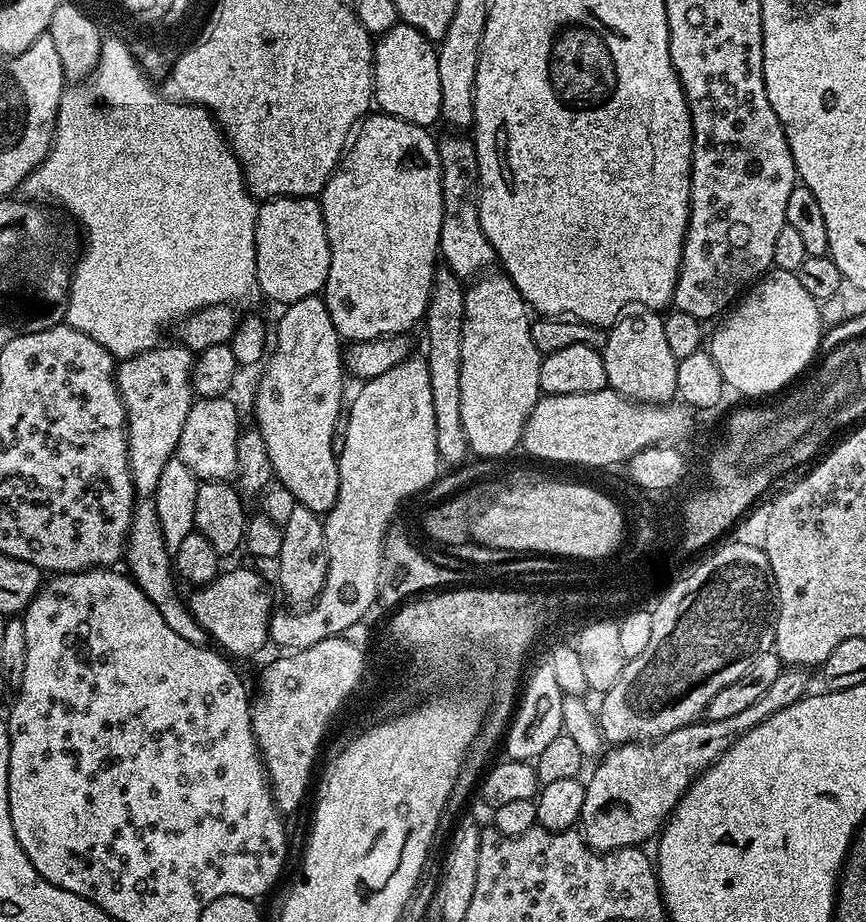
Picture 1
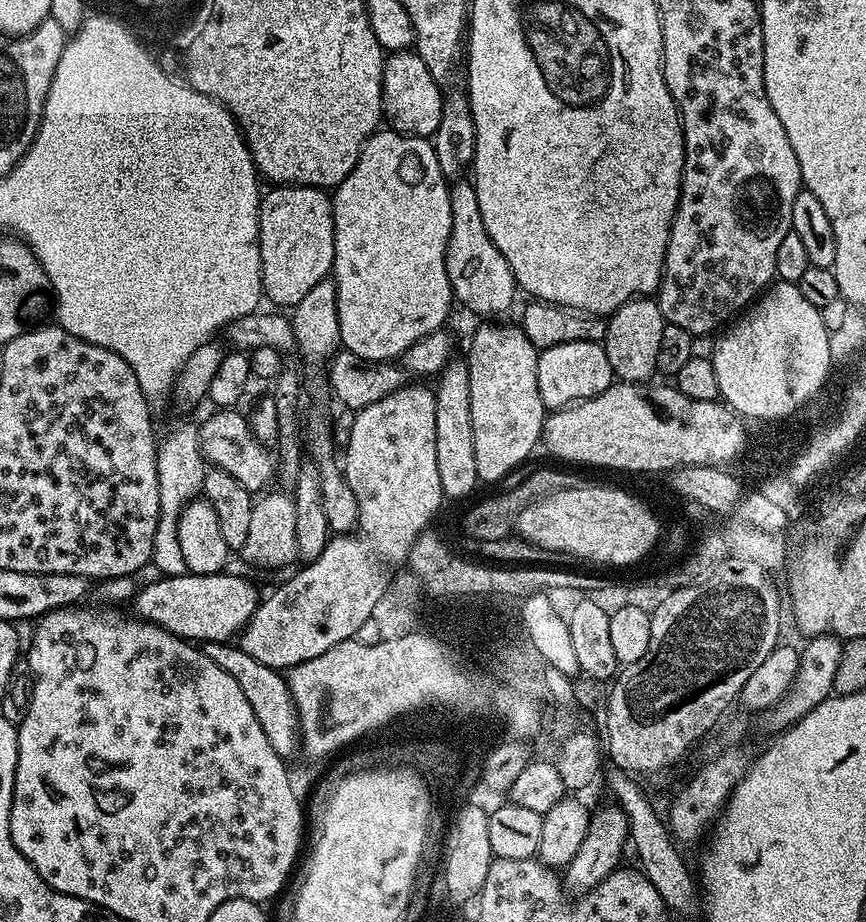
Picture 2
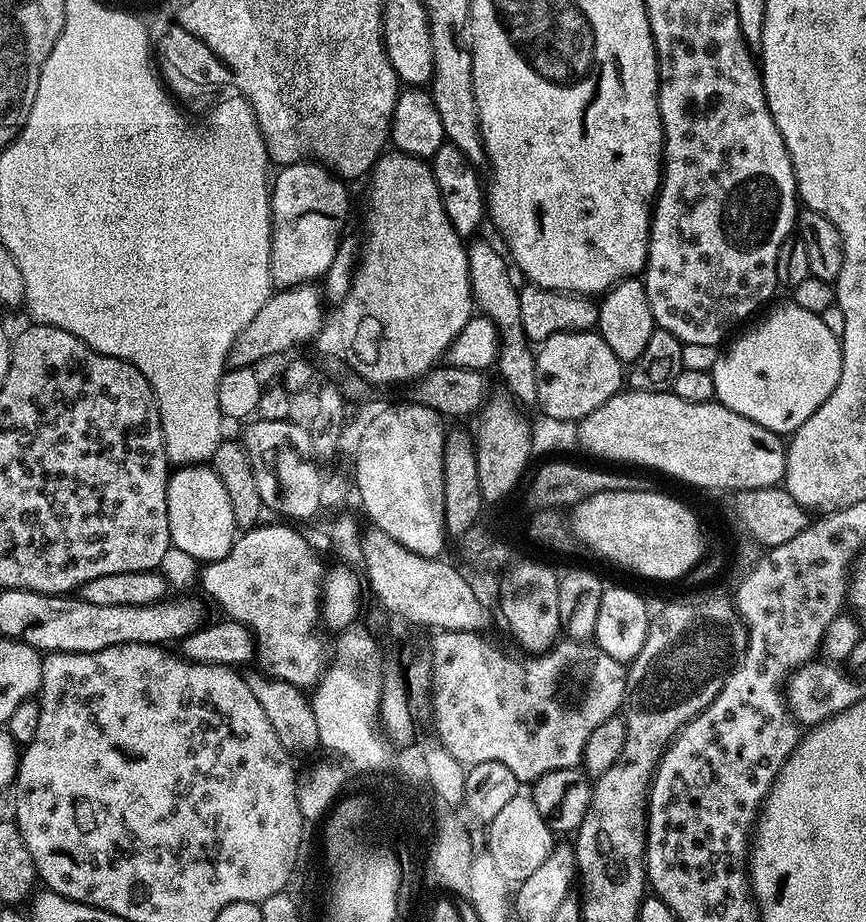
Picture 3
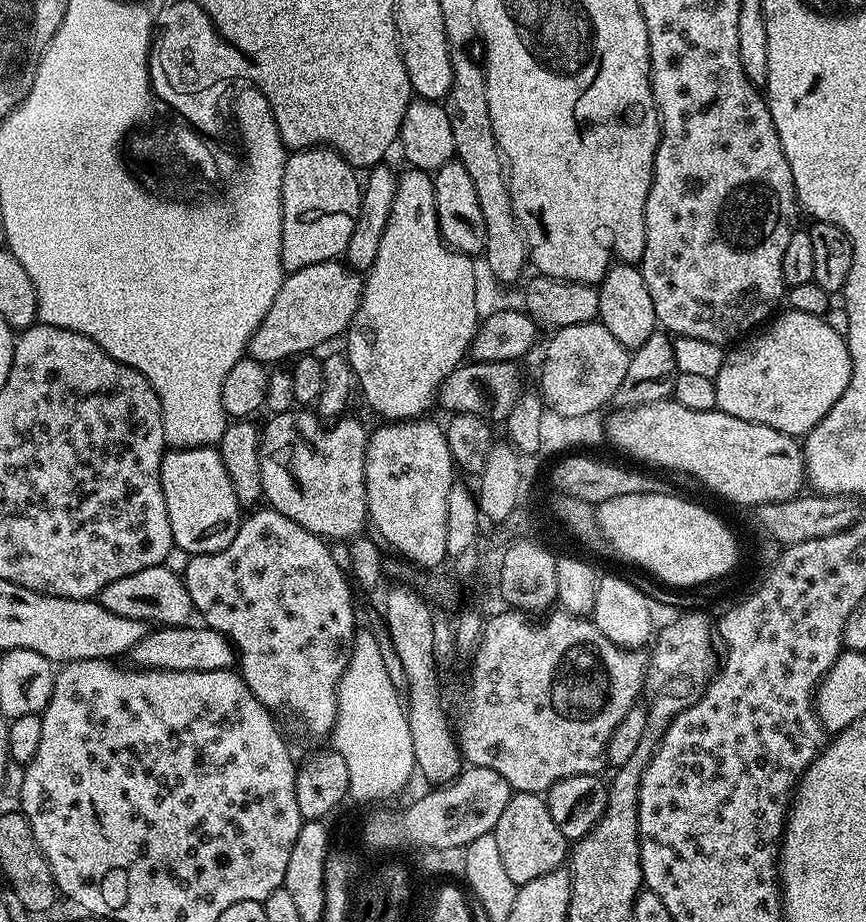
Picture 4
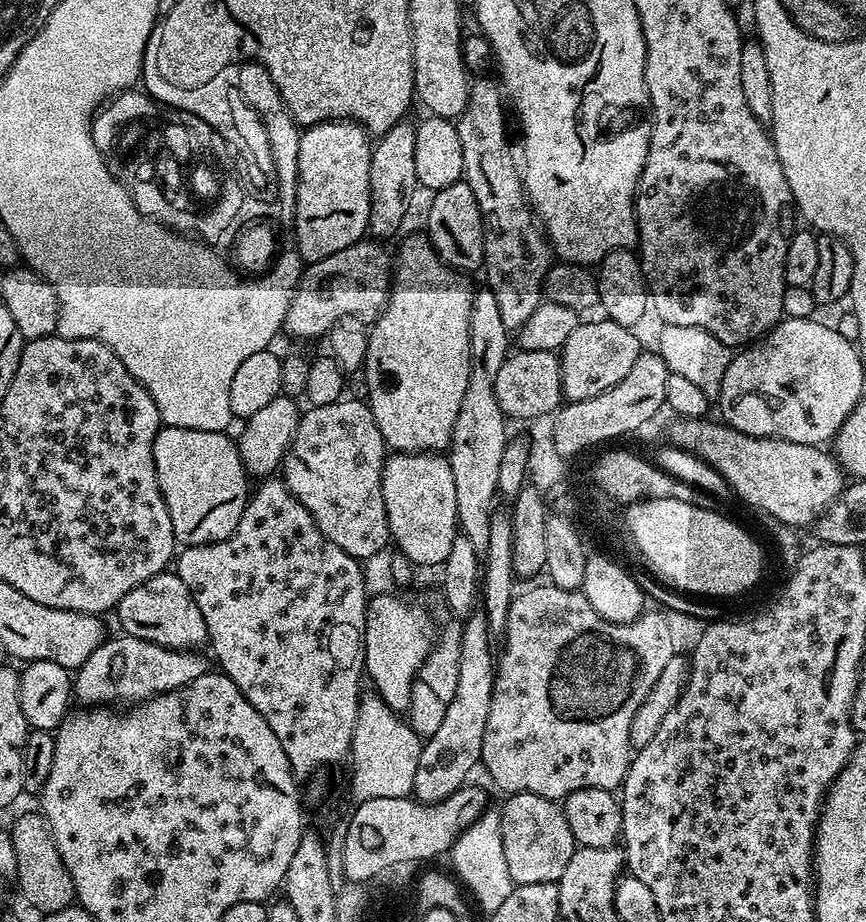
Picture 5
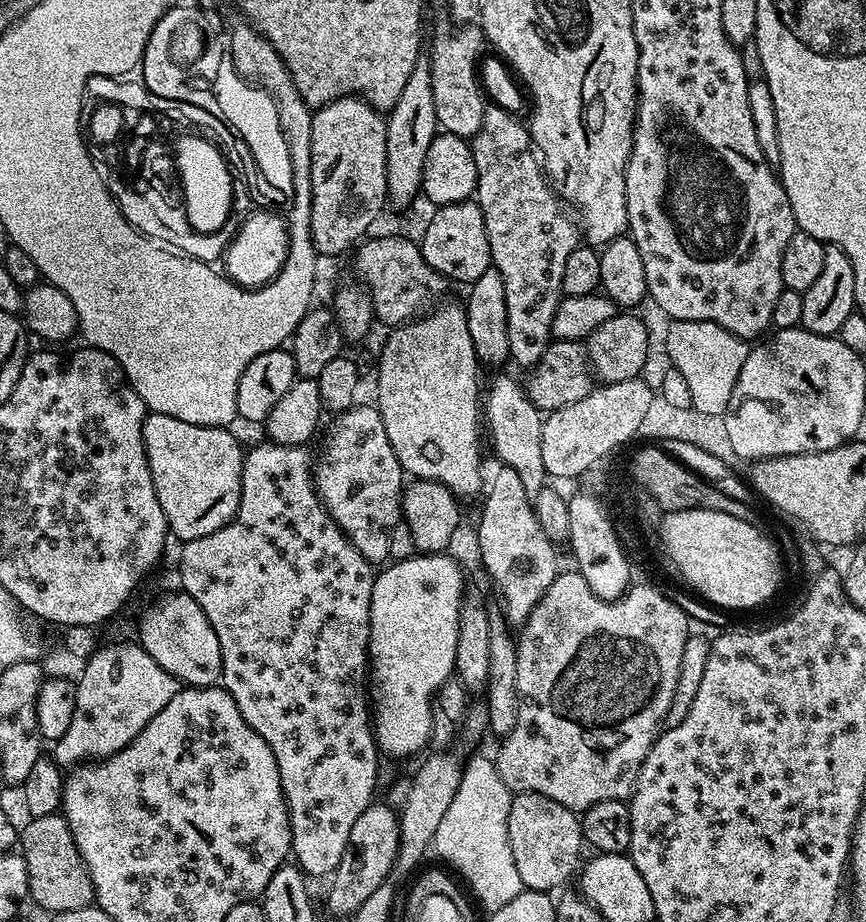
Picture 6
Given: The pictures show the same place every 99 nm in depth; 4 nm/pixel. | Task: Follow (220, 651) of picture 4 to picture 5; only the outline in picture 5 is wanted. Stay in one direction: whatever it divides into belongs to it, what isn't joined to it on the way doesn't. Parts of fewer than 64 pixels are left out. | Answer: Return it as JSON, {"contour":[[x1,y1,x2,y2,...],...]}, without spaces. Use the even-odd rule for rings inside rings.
{"contour":[[117,634,113,640,112,637,105,639,98,650,94,650,94,654,90,654,90,658,75,669,75,699,93,700,91,703,96,706,135,706,163,692,184,688,206,675,210,671,210,660,207,655,204,657,200,654,196,650,167,648,142,638]]}

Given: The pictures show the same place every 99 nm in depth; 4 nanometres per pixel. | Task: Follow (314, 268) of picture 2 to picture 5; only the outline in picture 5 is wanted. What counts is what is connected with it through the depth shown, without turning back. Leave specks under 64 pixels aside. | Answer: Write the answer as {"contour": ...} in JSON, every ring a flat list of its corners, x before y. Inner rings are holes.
{"contour":[[327,120,301,131,294,213,296,248,301,261,317,264,322,258,330,258,330,254,338,254,338,250,346,250,346,246,354,246,354,242,365,239,370,218,370,158,373,147,369,133,361,124,350,120]]}

